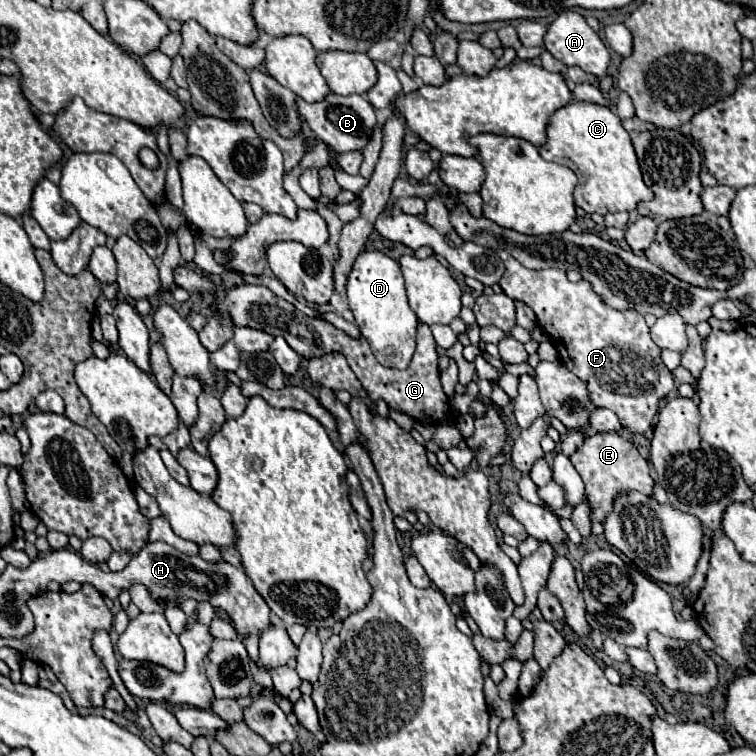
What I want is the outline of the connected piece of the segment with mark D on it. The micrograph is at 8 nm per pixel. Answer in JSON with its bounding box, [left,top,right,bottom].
[346,250,418,368]

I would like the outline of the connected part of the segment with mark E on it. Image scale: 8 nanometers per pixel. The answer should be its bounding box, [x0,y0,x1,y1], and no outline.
[570,432,654,522]

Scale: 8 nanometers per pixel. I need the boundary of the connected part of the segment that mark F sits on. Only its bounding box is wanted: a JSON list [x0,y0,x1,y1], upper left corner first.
[498,250,674,434]

